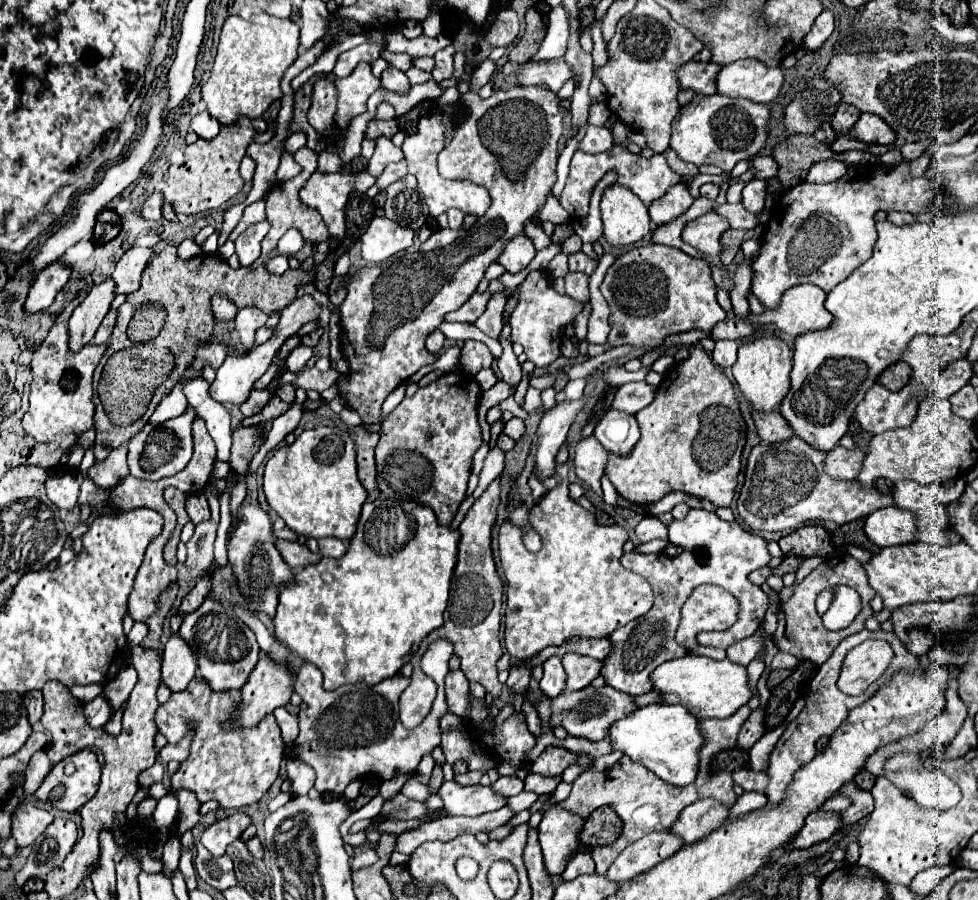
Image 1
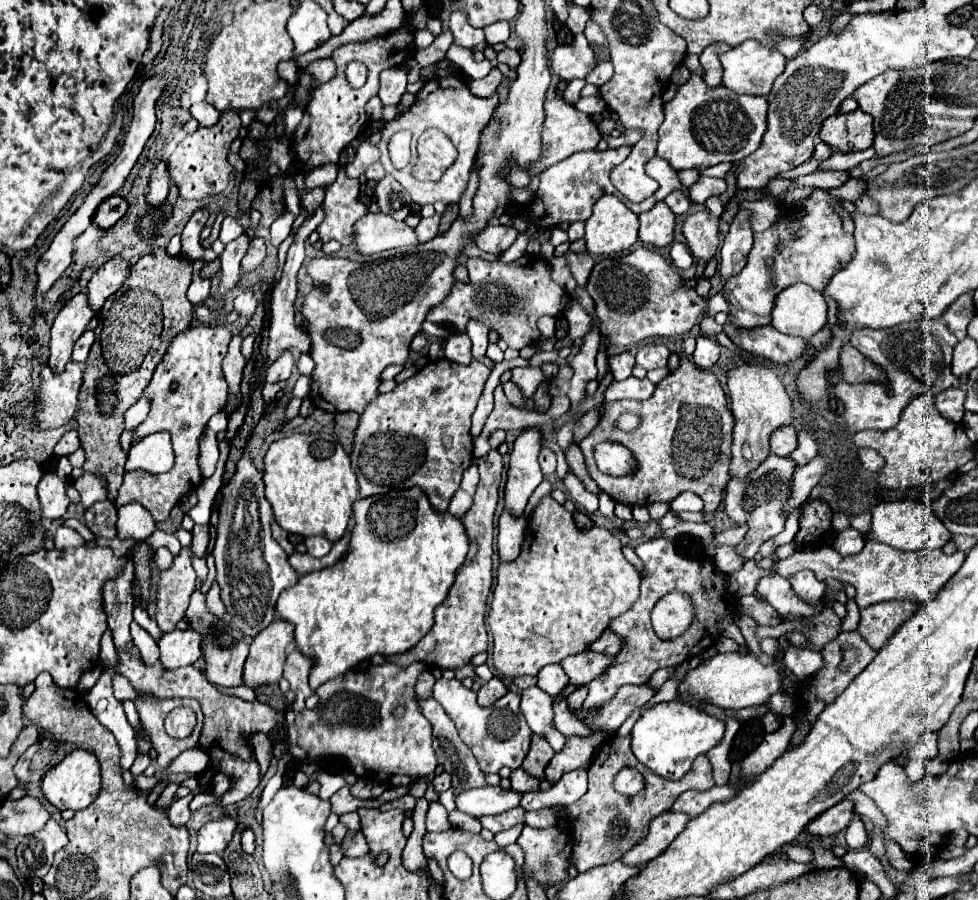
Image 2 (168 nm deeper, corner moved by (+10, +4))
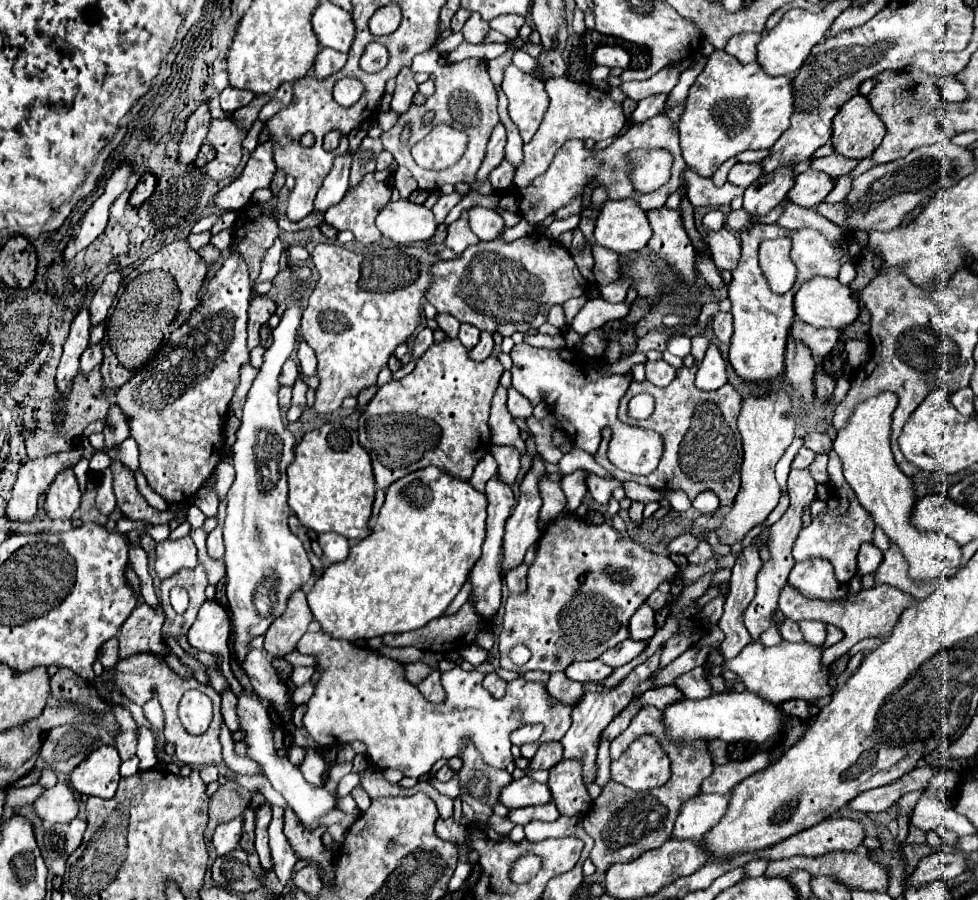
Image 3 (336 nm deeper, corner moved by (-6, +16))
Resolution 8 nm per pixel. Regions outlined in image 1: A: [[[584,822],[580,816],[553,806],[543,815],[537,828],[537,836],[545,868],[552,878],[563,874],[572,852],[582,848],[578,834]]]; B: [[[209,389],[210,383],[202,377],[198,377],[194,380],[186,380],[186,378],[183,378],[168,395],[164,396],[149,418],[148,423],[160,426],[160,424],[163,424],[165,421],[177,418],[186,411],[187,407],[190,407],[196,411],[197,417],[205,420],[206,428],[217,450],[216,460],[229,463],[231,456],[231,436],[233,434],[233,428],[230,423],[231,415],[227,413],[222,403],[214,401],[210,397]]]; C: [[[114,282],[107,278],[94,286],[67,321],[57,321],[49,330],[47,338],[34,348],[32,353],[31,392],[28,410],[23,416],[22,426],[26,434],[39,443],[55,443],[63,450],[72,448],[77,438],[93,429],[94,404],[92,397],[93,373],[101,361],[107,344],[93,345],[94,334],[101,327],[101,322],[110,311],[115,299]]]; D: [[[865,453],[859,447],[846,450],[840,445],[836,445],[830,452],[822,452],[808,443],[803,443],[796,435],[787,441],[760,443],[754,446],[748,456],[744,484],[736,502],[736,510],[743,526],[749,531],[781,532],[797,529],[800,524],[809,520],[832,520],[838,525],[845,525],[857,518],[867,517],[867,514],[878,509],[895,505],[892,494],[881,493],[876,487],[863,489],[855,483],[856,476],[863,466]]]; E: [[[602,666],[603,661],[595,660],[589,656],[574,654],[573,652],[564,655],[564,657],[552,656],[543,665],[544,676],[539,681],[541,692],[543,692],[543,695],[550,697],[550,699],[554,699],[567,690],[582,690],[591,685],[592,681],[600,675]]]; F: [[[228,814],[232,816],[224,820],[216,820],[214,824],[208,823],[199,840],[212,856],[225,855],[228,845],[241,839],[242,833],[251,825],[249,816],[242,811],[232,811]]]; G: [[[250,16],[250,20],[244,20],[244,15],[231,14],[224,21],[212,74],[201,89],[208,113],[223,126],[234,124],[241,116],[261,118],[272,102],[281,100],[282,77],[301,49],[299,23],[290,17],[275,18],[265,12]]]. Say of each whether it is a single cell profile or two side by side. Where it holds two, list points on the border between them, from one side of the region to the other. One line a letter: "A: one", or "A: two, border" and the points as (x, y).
A: one
B: two, border (190, 381), (181, 388), (183, 395), (187, 399), (188, 406)
C: two, border (66, 322), (67, 343), (72, 351), (80, 351), (90, 343)
D: two, border (827, 453), (822, 463), (822, 469), (826, 474), (838, 480), (854, 479)
E: two, border (561, 657), (565, 673), (567, 689)
F: one
G: one

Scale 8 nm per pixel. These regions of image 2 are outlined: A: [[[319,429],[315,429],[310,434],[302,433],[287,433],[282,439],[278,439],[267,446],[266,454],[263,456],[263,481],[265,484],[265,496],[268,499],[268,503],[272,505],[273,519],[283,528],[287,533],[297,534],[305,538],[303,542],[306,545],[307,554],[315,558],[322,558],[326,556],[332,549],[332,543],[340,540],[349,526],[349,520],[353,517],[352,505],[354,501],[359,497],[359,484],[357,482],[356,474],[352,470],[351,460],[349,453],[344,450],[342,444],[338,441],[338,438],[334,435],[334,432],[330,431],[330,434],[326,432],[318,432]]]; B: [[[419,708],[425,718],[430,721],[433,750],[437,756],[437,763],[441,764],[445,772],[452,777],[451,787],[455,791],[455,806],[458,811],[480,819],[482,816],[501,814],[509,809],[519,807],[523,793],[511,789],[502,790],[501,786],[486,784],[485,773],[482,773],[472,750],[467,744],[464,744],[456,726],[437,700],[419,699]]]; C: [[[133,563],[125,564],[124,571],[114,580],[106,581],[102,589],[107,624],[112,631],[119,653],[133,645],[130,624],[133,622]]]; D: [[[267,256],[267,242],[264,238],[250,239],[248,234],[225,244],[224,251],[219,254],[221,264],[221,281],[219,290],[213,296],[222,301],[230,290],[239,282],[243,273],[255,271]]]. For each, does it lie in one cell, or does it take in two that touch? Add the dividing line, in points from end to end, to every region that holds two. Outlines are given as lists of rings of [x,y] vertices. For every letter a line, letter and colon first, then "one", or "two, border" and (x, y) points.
A: two, border (304, 537), (323, 535), (331, 543)
B: two, border (487, 785), (471, 787), (455, 794)
C: one
D: two, border (251, 239), (248, 249), (240, 262), (242, 273)

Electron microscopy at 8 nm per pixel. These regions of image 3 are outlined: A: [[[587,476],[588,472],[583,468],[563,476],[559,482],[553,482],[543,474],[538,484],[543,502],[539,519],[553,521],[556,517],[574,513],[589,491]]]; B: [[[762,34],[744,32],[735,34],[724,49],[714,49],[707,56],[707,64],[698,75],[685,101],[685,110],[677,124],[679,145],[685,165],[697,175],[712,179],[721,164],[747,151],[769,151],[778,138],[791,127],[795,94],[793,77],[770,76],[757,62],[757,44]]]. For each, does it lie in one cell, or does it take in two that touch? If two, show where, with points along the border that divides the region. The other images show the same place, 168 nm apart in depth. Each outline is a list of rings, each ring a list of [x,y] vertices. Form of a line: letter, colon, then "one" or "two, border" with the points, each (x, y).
A: two, border (559, 482), (559, 486), (566, 498), (565, 505), (559, 512), (559, 515)
B: two, border (723, 50), (736, 57), (742, 63), (756, 61)

